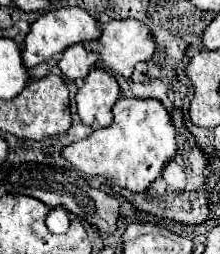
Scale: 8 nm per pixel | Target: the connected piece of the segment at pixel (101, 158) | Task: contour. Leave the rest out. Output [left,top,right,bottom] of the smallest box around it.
[63,98,177,192]

